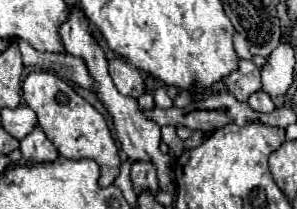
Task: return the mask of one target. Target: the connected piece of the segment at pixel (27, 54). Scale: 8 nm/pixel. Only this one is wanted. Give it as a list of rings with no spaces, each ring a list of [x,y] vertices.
[[[18,40],[20,50],[22,50],[22,58],[26,66],[32,66],[36,70],[48,70],[58,74],[64,80],[70,80],[74,84],[78,84],[80,88],[88,88],[94,92],[92,88],[92,78],[88,76],[88,68],[84,68],[82,60],[76,60],[74,56],[68,54],[56,54],[56,52],[38,52],[34,50],[28,42]]]

